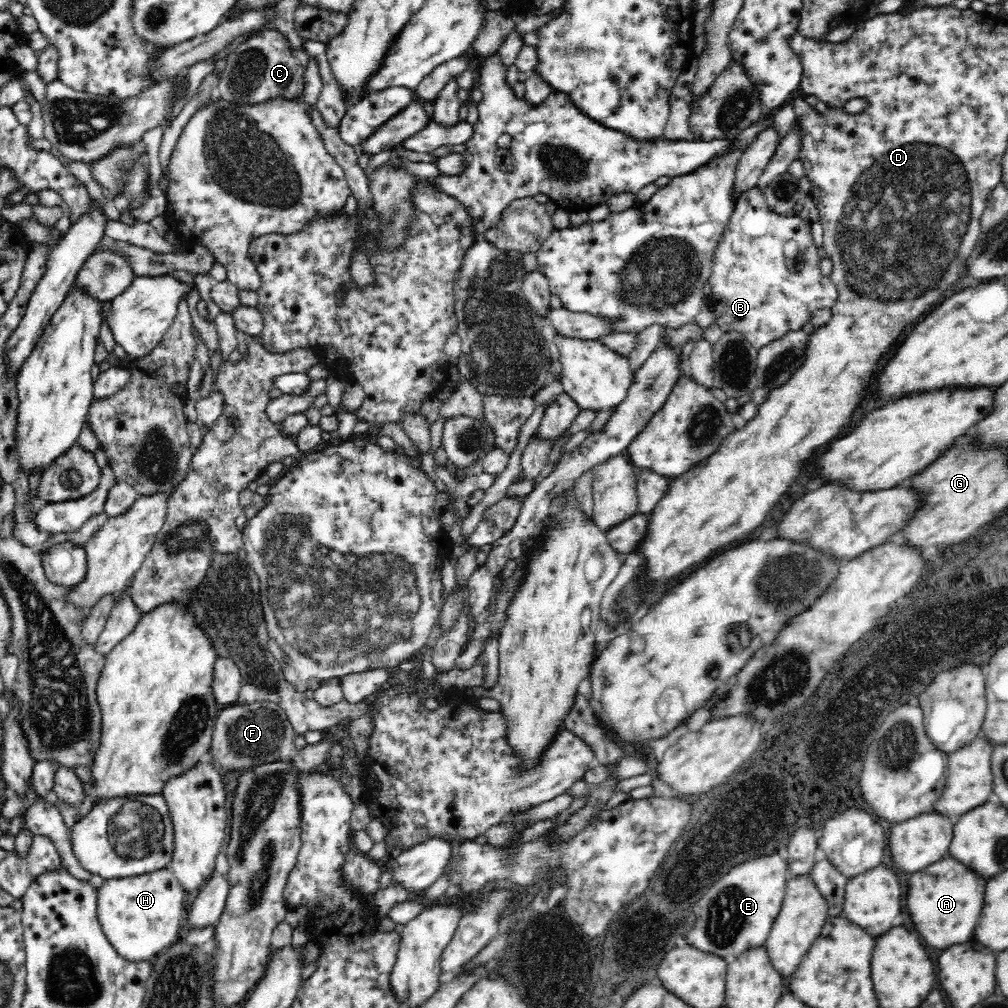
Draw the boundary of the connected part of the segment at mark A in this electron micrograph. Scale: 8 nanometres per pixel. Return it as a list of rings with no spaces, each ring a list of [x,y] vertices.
[[[951,854],[930,864],[922,872],[912,874],[908,894],[905,896],[914,928],[930,946],[938,950],[966,942],[972,936],[982,914],[986,882],[988,878],[978,876],[974,870],[966,868],[961,860]]]

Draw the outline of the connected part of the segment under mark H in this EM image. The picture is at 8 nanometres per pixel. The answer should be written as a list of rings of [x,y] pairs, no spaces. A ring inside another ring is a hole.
[[[169,867],[162,868],[149,874],[132,876],[122,879],[105,880],[97,889],[98,922],[114,950],[127,962],[137,963],[156,958],[165,948],[180,940],[180,922],[184,915],[185,889],[176,879]]]

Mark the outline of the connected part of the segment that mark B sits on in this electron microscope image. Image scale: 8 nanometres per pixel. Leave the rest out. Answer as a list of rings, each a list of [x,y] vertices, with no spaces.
[[[752,187],[739,196],[713,254],[708,280],[711,286],[708,303],[715,314],[715,323],[723,332],[741,332],[754,348],[759,349],[788,331],[802,329],[815,311],[832,308],[836,304],[838,289],[820,271],[818,264],[821,258],[812,240],[810,226],[811,222],[799,214],[778,215],[770,210],[758,187]]]

